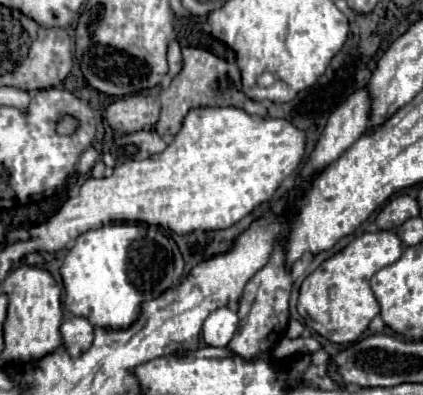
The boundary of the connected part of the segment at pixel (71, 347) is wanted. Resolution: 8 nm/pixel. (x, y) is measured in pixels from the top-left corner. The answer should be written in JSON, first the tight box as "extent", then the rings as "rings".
{"extent":[60,318,94,356],"rings":[[[70,318],[60,326],[60,334],[66,346],[66,352],[70,356],[80,356],[82,352],[86,352],[86,348],[90,348],[92,340],[94,340],[94,328],[86,318]]]}

